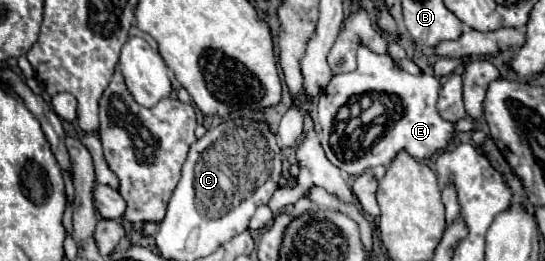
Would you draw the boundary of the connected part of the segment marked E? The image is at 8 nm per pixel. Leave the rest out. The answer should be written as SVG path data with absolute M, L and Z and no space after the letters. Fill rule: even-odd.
M367 47L357 49L357 69L351 73L335 75L327 91L321 93L317 103L317 119L319 119L319 139L325 149L327 159L337 165L341 171L349 175L361 175L371 167L377 165L389 165L393 157L405 149L415 159L427 159L439 151L445 151L453 145L455 139L455 125L451 121L445 121L437 113L437 93L439 93L439 79L427 73L411 75L395 67L393 59L389 55L375 55ZM365 93L387 93L397 95L403 103L403 115L397 121L387 121L383 125L367 125L357 127L351 133L339 133L335 129L335 115L337 111L353 97L353 95L365 95Z

